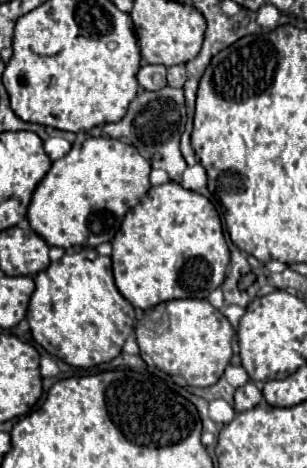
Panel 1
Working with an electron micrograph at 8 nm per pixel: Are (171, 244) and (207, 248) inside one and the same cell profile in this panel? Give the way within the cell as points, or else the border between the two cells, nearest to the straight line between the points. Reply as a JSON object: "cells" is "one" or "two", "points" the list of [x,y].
{"cells":"one","points":[[189,242]]}

